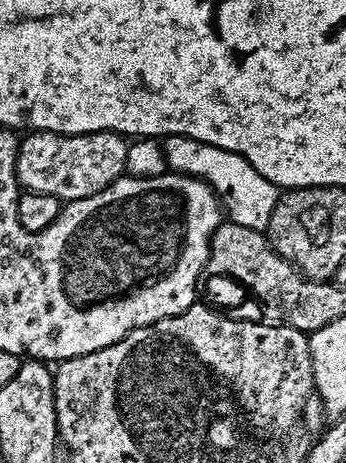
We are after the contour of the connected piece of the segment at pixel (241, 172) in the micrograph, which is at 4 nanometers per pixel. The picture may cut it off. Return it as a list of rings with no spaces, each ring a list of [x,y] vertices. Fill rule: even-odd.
[[[168,137],[161,144],[157,140],[143,138],[127,146],[127,176],[152,178],[167,172],[168,166],[173,172],[186,173],[189,177],[199,177],[201,181],[207,181],[217,193],[225,216],[240,227],[252,227],[263,231],[268,227],[268,219],[272,219],[272,211],[278,202],[280,189],[268,179],[264,179],[264,175],[260,175],[260,171],[256,171],[256,167],[252,167],[248,159],[215,145],[200,143],[191,137]],[[159,145],[162,145],[162,151]]]

